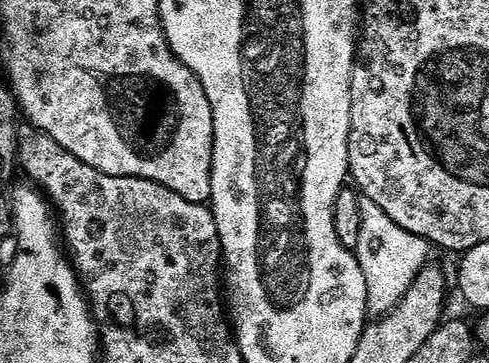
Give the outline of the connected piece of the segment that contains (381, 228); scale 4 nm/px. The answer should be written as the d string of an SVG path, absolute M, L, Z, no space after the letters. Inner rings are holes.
M365 210L355 251L363 278L367 278L369 316L380 318L405 297L405 289L415 282L417 275L430 263L431 245L423 238L403 230L403 226L393 224L391 218L373 210Z

